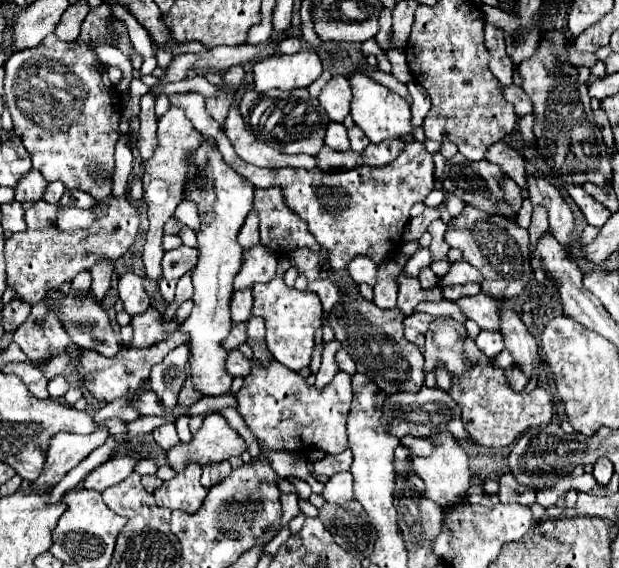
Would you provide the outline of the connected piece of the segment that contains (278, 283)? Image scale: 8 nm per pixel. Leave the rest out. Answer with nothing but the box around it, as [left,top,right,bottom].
[254,276,322,370]

